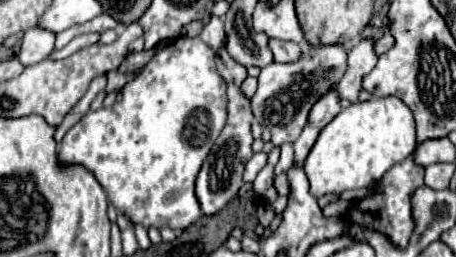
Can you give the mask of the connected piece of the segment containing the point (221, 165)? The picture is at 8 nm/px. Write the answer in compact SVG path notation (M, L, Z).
M220 48L216 52L216 64L218 64L220 76L228 84L228 122L226 122L224 130L220 132L218 140L214 142L212 152L204 160L202 170L200 170L198 180L196 180L196 196L198 196L202 212L206 216L212 216L218 210L222 210L238 194L238 190L242 186L244 164L252 156L252 132L250 132L250 124L252 124L254 116L252 116L250 100L240 90L240 84L248 76L246 68L242 64L238 64L234 58L230 58L230 54L226 52L226 48Z

